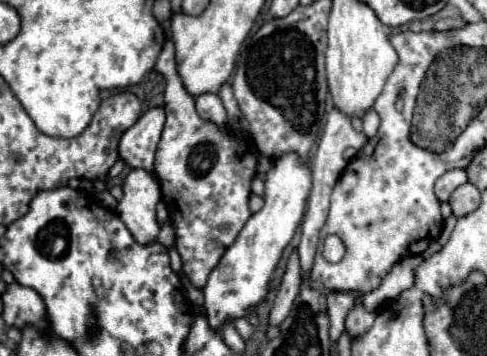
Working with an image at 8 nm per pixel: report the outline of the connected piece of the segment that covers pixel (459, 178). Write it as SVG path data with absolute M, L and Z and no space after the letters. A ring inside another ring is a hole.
M462 169L446 171L446 173L436 181L436 187L434 187L436 197L438 197L440 201L448 201L448 197L452 195L452 191L454 191L456 187L464 185L464 183L468 183L466 171L462 171Z

